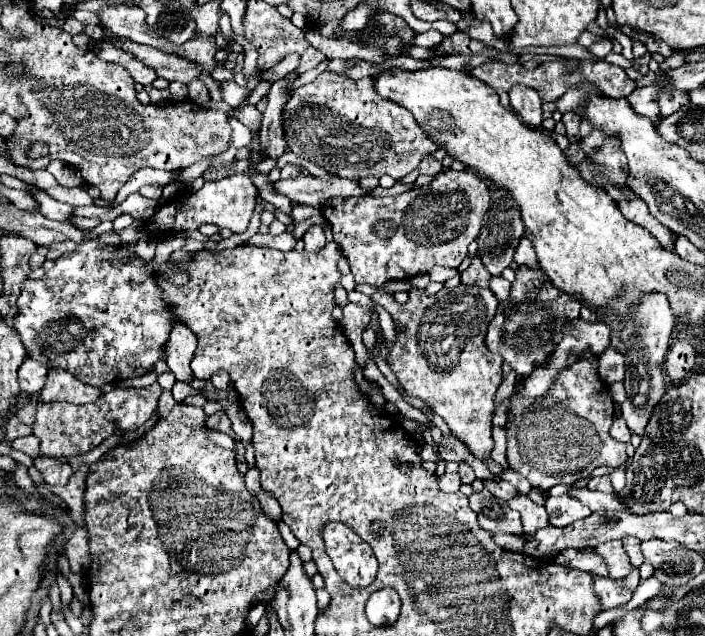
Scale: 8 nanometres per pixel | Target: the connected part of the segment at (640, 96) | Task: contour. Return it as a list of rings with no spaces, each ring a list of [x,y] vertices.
[[[649,85],[649,87],[641,87],[635,89],[627,101],[633,107],[635,113],[641,113],[643,117],[649,117],[653,121],[653,125],[657,125],[657,121],[661,121],[661,113],[657,107],[657,99],[663,93],[663,89],[657,89],[657,85]]]

